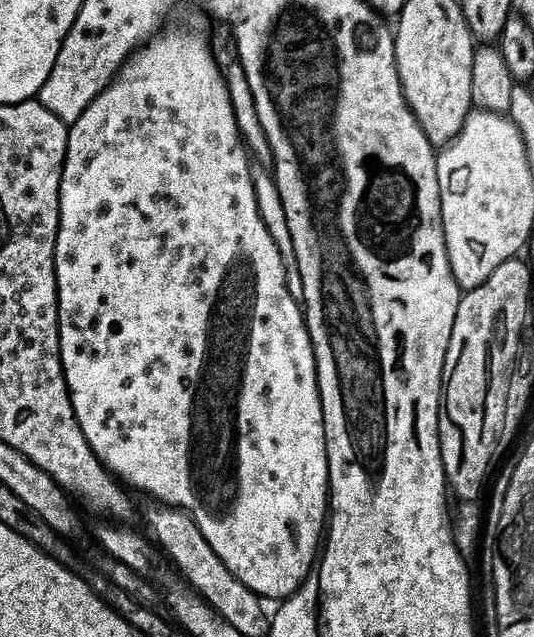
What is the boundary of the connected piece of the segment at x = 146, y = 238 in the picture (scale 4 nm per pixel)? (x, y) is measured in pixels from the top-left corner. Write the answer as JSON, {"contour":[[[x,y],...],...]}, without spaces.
{"contour":[[[167,25],[167,26],[166,26],[166,27],[165,27],[165,28],[163,28],[163,29],[161,29],[161,30],[159,30],[159,31],[158,31],[158,33],[157,33],[157,34],[153,34],[153,36],[152,36],[152,37],[151,37],[151,38],[150,38],[150,39],[149,39],[149,40],[148,40],[148,41],[146,41],[146,42],[143,42],[143,43],[142,43],[142,45],[141,45],[141,46],[139,46],[139,47],[138,47],[138,49],[137,49],[137,50],[135,50],[135,51],[134,51],[134,53],[133,53],[133,54],[131,54],[131,55],[130,55],[130,57],[129,57],[129,58],[127,58],[127,59],[126,59],[126,63],[124,63],[124,64],[123,64],[123,66],[122,66],[122,67],[121,67],[121,68],[120,68],[120,69],[119,69],[119,70],[118,70],[118,76],[117,76],[117,78],[115,78],[115,79],[114,79],[114,81],[112,81],[112,82],[110,82],[110,83],[109,83],[109,84],[108,84],[108,85],[106,85],[106,87],[105,87],[105,88],[104,88],[104,92],[100,92],[100,96],[96,96],[96,100],[92,100],[92,104],[88,104],[88,108],[84,108],[84,112],[80,112],[80,116],[76,116],[76,120],[75,120],[75,121],[74,121],[74,122],[71,122],[71,123],[69,123],[69,126],[68,126],[68,129],[67,129],[67,131],[66,131],[66,155],[65,155],[65,156],[64,156],[64,168],[63,168],[63,169],[62,169],[62,179],[61,179],[61,180],[60,180],[60,200],[59,200],[59,201],[58,201],[58,235],[57,235],[57,236],[56,236],[56,248],[55,248],[55,249],[54,249],[54,267],[55,267],[55,268],[56,268],[56,288],[57,288],[57,289],[58,289],[58,347],[59,347],[59,348],[60,348],[60,360],[61,360],[61,361],[62,361],[62,371],[63,371],[63,372],[64,372],[64,380],[65,380],[65,381],[66,381],[66,383],[67,383],[67,384],[68,384],[68,392],[69,392],[69,393],[70,393],[70,399],[71,399],[71,400],[72,400],[72,412],[73,412],[73,413],[74,413],[74,415],[75,415],[75,416],[76,416],[76,420],[77,420],[77,421],[78,421],[78,423],[79,423],[79,424],[80,424],[80,432],[84,432],[84,440],[88,440],[88,444],[89,444],[89,445],[90,445],[90,447],[91,447],[91,448],[92,448],[92,452],[93,452],[93,453],[94,453],[94,454],[95,454],[95,455],[96,455],[96,457],[98,457],[98,458],[99,458],[99,460],[100,460],[100,461],[101,461],[101,462],[103,462],[103,463],[104,463],[104,464],[105,464],[105,465],[106,465],[106,469],[107,469],[107,470],[109,470],[109,471],[110,471],[110,473],[111,473],[111,474],[113,474],[113,475],[114,475],[114,477],[115,477],[115,478],[117,478],[117,479],[119,479],[119,480],[121,480],[121,481],[122,481],[122,482],[123,482],[123,483],[125,483],[125,485],[126,485],[126,486],[127,486],[127,487],[130,487],[130,488],[133,488],[133,486],[135,486],[135,488],[136,488],[136,489],[138,489],[138,490],[143,490],[143,492],[144,492],[144,493],[146,493],[146,494],[150,494],[150,495],[146,495],[146,496],[149,496],[149,497],[150,497],[150,498],[151,498],[151,499],[153,499],[153,501],[155,501],[155,502],[164,502],[164,503],[166,503],[166,505],[167,505],[167,506],[179,506],[179,508],[181,508],[181,509],[182,509],[182,510],[185,510],[185,511],[186,511],[186,513],[188,513],[188,514],[190,514],[190,515],[191,515],[191,516],[192,516],[192,520],[196,520],[196,528],[200,528],[200,532],[204,532],[204,540],[208,540],[208,544],[212,544],[212,552],[216,552],[216,556],[220,556],[220,560],[224,560],[224,568],[228,568],[228,572],[232,572],[232,576],[233,576],[233,577],[234,577],[234,578],[235,578],[235,579],[236,579],[236,580],[240,580],[240,581],[241,581],[241,582],[243,582],[243,584],[245,584],[245,585],[246,585],[246,587],[247,587],[247,588],[248,588],[248,589],[249,589],[249,590],[250,590],[250,591],[252,591],[252,593],[254,593],[254,594],[256,594],[256,595],[258,595],[258,597],[259,597],[259,598],[261,598],[261,599],[263,599],[263,600],[269,600],[269,598],[274,598],[274,599],[273,599],[273,600],[285,600],[285,599],[287,599],[287,598],[289,598],[289,597],[290,597],[290,594],[291,594],[291,593],[292,593],[292,592],[296,592],[296,588],[300,588],[300,584],[301,584],[301,583],[302,583],[302,582],[303,582],[303,581],[304,581],[304,580],[305,580],[305,579],[306,579],[306,578],[308,578],[308,577],[311,577],[311,574],[312,574],[312,567],[313,567],[313,566],[314,566],[314,565],[315,565],[315,562],[316,562],[316,559],[317,559],[317,558],[318,558],[318,557],[319,557],[319,554],[320,554],[320,543],[321,543],[321,542],[322,542],[322,541],[323,541],[323,538],[324,538],[324,527],[325,527],[325,526],[326,526],[326,525],[327,525],[327,522],[328,522],[328,495],[329,495],[329,492],[330,492],[330,481],[329,481],[329,480],[328,480],[328,456],[327,456],[327,455],[326,455],[326,441],[325,441],[325,440],[324,440],[324,412],[323,412],[323,411],[322,411],[322,409],[321,409],[321,408],[320,408],[320,392],[319,392],[319,391],[318,391],[318,385],[317,385],[317,384],[316,384],[316,360],[315,360],[315,359],[314,359],[314,353],[313,353],[313,352],[312,352],[312,340],[311,340],[311,339],[310,339],[310,337],[309,337],[309,336],[308,336],[308,328],[307,328],[307,327],[306,327],[306,315],[305,315],[305,313],[304,313],[304,311],[303,311],[303,309],[302,309],[302,307],[301,307],[301,305],[300,305],[300,302],[299,302],[299,299],[298,299],[298,298],[294,298],[294,297],[293,297],[293,296],[291,296],[291,295],[289,295],[289,293],[288,293],[288,286],[287,286],[287,284],[286,284],[286,281],[285,281],[285,280],[284,280],[284,262],[283,262],[283,261],[282,261],[282,260],[280,260],[280,250],[279,250],[279,249],[278,249],[278,248],[276,248],[276,240],[272,240],[272,236],[268,236],[268,228],[264,228],[264,220],[260,220],[260,210],[259,210],[259,209],[258,209],[258,208],[256,208],[256,194],[255,194],[255,192],[254,192],[254,189],[253,189],[253,188],[252,188],[252,176],[251,176],[251,175],[250,175],[250,171],[251,171],[251,169],[252,169],[252,161],[251,161],[251,162],[250,162],[250,160],[249,160],[249,158],[248,158],[248,157],[247,157],[247,156],[246,156],[246,148],[245,148],[245,146],[244,146],[244,145],[243,145],[243,144],[242,144],[242,134],[241,134],[241,132],[240,132],[240,131],[238,131],[238,118],[237,118],[237,116],[236,116],[236,115],[234,115],[234,102],[233,102],[233,100],[232,100],[232,99],[230,99],[230,90],[229,90],[229,88],[228,88],[228,87],[226,87],[226,82],[225,82],[225,80],[224,80],[224,79],[222,79],[222,70],[221,70],[221,68],[220,68],[220,67],[218,67],[218,62],[217,62],[217,60],[216,60],[216,59],[214,59],[214,54],[213,54],[213,52],[212,52],[212,51],[210,51],[210,46],[209,46],[209,44],[208,44],[208,43],[206,43],[206,38],[205,38],[205,36],[204,36],[204,35],[202,35],[202,34],[197,34],[197,32],[196,32],[196,31],[194,31],[194,30],[185,30],[185,28],[184,28],[184,27],[182,27],[182,26],[170,26],[170,27],[169,27],[169,26],[170,26],[170,25]]]}

